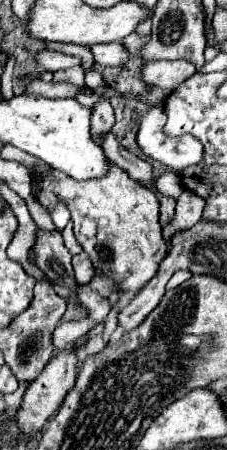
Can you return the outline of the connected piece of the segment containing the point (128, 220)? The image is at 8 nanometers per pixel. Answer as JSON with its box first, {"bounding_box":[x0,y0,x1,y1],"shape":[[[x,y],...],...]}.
{"bounding_box":[31,160,167,294],"shape":[[[111,160],[107,174],[95,180],[79,182],[55,168],[49,172],[33,170],[31,176],[41,178],[35,188],[41,206],[51,212],[55,204],[63,202],[69,208],[77,242],[89,254],[93,266],[101,264],[123,292],[137,294],[157,274],[161,260],[167,256],[167,246],[159,224],[159,200],[147,186],[133,180]]]}

